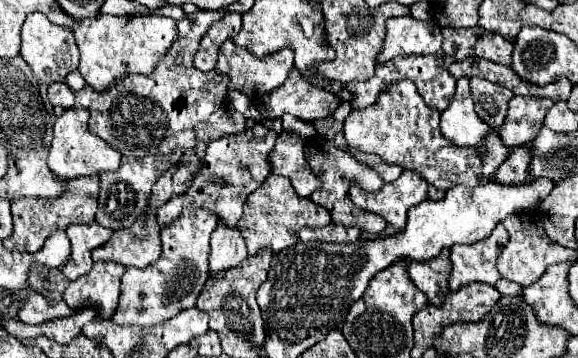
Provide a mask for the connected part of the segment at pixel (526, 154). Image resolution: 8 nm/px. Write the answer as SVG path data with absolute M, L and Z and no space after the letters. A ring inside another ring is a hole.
M523 144L519 148L513 148L509 152L509 156L505 158L505 162L499 166L499 170L495 172L497 182L505 182L505 184L521 184L521 182L525 182L531 176L529 174L531 160L533 160L531 144Z

